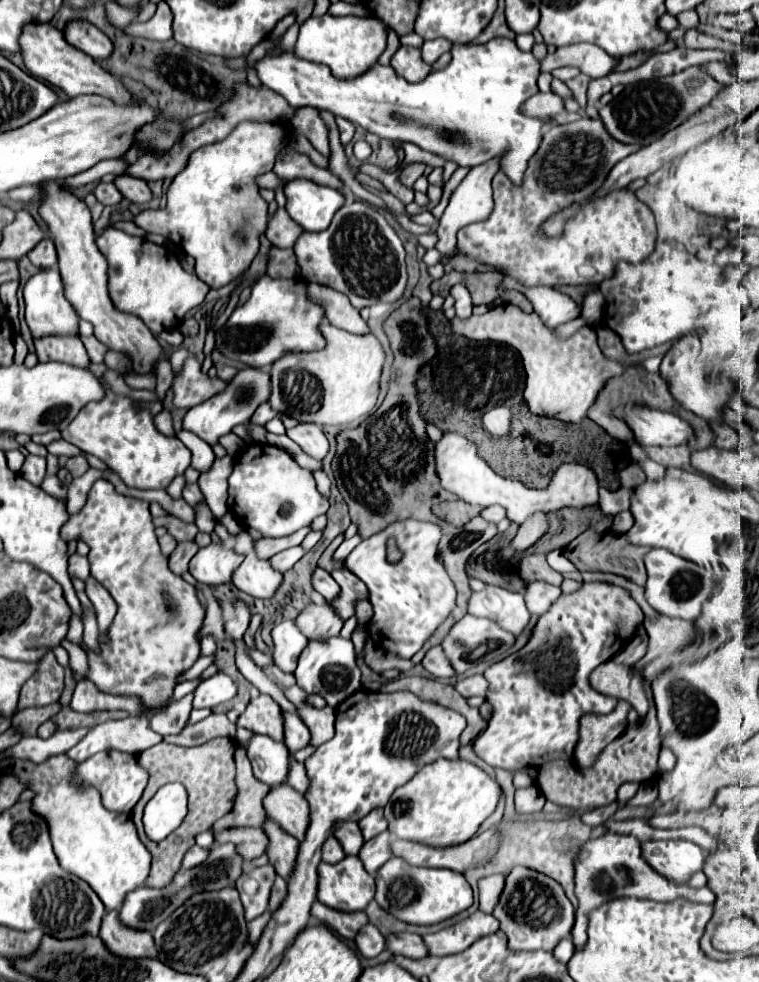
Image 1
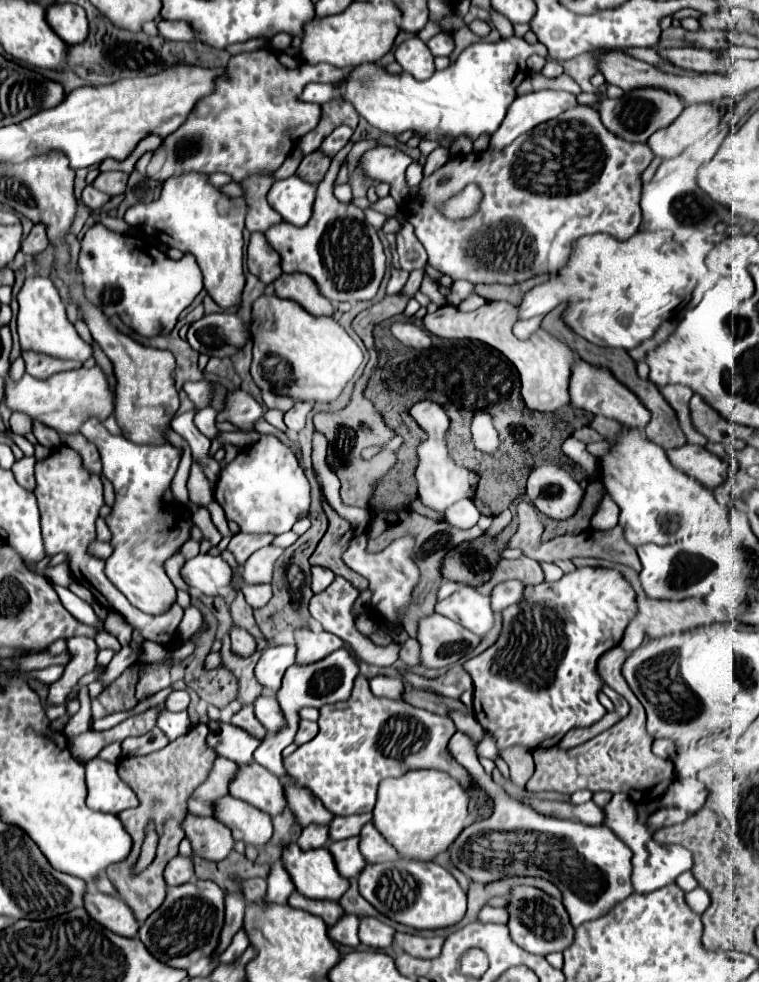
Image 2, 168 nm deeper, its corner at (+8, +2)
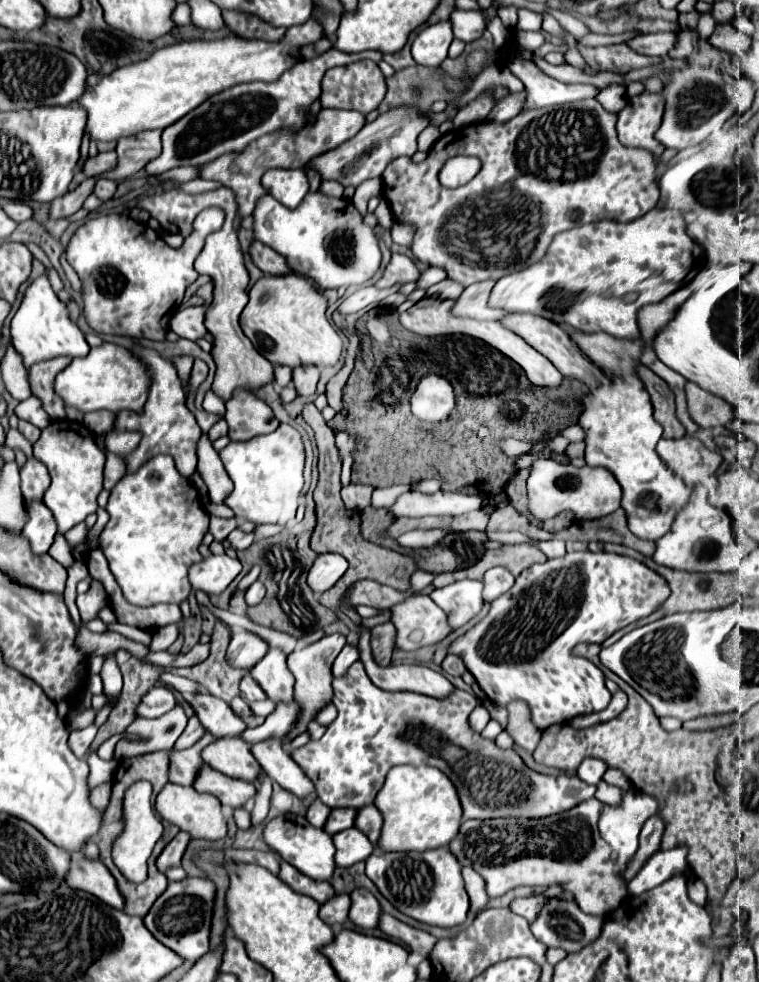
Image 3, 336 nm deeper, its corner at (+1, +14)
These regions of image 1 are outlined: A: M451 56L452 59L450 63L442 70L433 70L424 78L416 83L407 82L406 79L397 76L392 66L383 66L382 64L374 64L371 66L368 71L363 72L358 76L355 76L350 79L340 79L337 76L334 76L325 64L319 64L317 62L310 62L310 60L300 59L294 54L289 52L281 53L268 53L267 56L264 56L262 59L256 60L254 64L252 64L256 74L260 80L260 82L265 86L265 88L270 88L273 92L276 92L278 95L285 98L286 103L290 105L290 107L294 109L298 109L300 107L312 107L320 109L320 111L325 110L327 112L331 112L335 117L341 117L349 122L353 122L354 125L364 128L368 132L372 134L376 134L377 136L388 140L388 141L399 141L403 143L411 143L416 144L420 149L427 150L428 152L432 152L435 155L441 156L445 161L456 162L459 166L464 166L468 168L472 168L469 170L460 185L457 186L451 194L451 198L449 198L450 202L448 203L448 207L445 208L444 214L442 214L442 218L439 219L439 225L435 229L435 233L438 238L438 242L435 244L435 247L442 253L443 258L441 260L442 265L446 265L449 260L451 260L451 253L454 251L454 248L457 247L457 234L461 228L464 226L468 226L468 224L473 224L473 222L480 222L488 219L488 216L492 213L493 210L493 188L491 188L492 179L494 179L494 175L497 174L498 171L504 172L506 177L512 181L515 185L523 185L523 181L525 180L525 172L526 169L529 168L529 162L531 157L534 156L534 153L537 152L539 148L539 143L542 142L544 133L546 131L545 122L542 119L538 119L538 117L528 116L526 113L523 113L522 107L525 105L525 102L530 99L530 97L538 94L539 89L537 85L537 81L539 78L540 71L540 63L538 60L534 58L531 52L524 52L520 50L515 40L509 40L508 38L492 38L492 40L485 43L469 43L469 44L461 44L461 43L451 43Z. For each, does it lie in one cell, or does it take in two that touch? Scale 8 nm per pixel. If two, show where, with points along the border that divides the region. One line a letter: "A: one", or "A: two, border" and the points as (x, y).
A: two, border (472, 168), (475, 165), (495, 158), (498, 162), (499, 170)

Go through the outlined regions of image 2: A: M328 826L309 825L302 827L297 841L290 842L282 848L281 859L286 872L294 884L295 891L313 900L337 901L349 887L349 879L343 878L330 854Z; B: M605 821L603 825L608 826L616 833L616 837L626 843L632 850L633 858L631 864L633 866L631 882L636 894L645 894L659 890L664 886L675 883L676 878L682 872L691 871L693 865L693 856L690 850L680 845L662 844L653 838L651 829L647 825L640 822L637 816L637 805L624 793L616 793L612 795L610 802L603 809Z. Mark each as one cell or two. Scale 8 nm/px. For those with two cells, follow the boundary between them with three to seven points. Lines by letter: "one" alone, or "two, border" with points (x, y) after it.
A: two, border (297, 841), (296, 843), (302, 849), (326, 847)
B: one

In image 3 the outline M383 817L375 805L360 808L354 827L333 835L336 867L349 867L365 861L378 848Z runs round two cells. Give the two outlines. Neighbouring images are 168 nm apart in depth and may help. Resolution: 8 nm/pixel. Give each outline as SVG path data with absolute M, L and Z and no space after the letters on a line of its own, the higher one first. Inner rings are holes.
M375 805L365 806L365 808L359 809L354 827L361 830L361 832L367 836L369 843L371 843L375 849L378 848L382 826L382 814Z
M356 827L342 830L333 835L333 843L336 848L336 867L349 867L357 862L365 861L376 850L367 836Z

